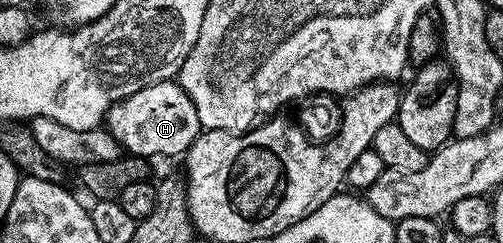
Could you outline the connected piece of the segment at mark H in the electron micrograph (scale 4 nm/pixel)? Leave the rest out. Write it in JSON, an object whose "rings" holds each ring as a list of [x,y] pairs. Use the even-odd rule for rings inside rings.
{"rings":[[[175,81],[154,83],[145,89],[137,89],[137,93],[117,101],[109,109],[105,120],[105,130],[118,141],[120,148],[126,154],[142,155],[144,157],[152,157],[151,155],[182,156],[191,148],[191,143],[201,133],[197,109],[193,105],[189,93],[185,93],[185,89]]]}

